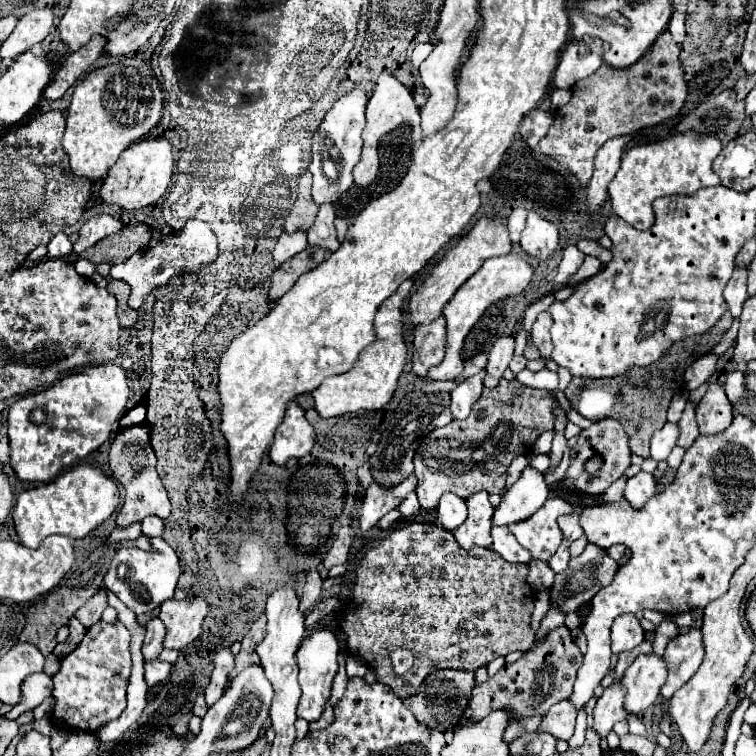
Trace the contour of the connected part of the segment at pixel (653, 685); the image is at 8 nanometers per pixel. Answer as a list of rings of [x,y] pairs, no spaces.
[[[641,655],[623,675],[625,705],[623,709],[631,715],[639,715],[649,709],[659,697],[659,689],[667,679],[665,661],[657,655]]]

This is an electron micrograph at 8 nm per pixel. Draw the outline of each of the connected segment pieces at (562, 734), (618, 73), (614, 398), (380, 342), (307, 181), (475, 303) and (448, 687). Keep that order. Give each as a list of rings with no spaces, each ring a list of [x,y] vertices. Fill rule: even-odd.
[[[559,701],[543,717],[537,731],[539,733],[551,733],[555,739],[569,741],[573,735],[573,729],[575,729],[575,717],[577,717],[577,711],[573,709],[571,701]]]
[[[663,31],[635,65],[615,69],[603,63],[591,77],[575,83],[571,87],[571,101],[555,113],[553,125],[539,141],[539,153],[555,159],[565,171],[573,173],[579,187],[587,187],[593,173],[595,153],[607,139],[659,125],[681,111],[687,97],[687,83],[683,79],[679,51],[681,49],[671,33]]]
[[[729,311],[719,319],[713,331],[701,335],[701,337],[689,337],[679,343],[675,343],[667,355],[659,361],[655,361],[651,367],[633,367],[623,377],[611,377],[611,379],[587,379],[587,377],[573,377],[571,383],[565,389],[565,397],[571,401],[571,407],[583,415],[589,421],[599,421],[605,417],[617,419],[623,429],[629,435],[629,447],[633,455],[649,457],[649,439],[651,433],[657,431],[661,425],[665,425],[667,407],[677,391],[685,389],[683,373],[685,369],[697,361],[701,355],[709,353],[715,345],[719,345],[721,337],[729,331],[733,323],[733,317]]]
[[[403,281],[399,285],[399,291],[391,299],[385,299],[385,303],[379,307],[377,317],[375,317],[375,343],[367,345],[361,353],[359,359],[355,361],[355,367],[351,371],[325,379],[311,395],[315,401],[315,411],[319,413],[321,419],[353,413],[353,411],[379,411],[383,409],[393,391],[397,389],[397,379],[403,371],[405,357],[407,357],[407,345],[403,341],[403,325],[401,325],[401,305],[409,297],[409,291],[413,287],[413,281]]]
[[[305,173],[299,179],[299,189],[297,189],[297,201],[293,203],[293,209],[289,217],[285,217],[283,231],[291,233],[295,229],[307,231],[317,217],[317,205],[311,199],[311,173]]]
[[[517,253],[487,259],[483,263],[483,267],[463,287],[459,287],[459,291],[455,293],[455,297],[449,301],[449,305],[443,311],[443,315],[447,319],[447,355],[445,355],[441,365],[437,365],[429,371],[429,379],[439,379],[439,381],[457,379],[463,373],[461,347],[463,347],[463,339],[467,337],[469,329],[479,321],[479,317],[483,315],[483,311],[489,305],[493,305],[499,299],[513,297],[513,295],[521,293],[529,285],[531,277],[533,277],[533,267]]]
[[[451,669],[435,671],[421,683],[415,695],[403,699],[403,705],[415,715],[419,723],[437,731],[449,731],[449,729],[455,729],[459,719],[463,717],[473,685],[475,685],[475,679],[471,671],[451,671]]]

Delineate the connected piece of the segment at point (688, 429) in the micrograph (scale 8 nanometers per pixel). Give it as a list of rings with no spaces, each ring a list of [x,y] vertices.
[[[687,403],[685,411],[683,411],[683,417],[679,419],[679,439],[677,439],[677,445],[683,447],[683,449],[689,449],[693,445],[693,441],[697,439],[699,435],[699,429],[697,429],[697,421],[695,421],[695,405]]]

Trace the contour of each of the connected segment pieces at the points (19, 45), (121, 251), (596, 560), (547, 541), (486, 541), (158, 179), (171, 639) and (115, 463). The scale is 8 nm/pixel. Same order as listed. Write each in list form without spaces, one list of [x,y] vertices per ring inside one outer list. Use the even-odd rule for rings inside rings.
[[[35,9],[23,15],[17,21],[13,33],[1,43],[1,57],[15,59],[17,55],[31,49],[35,43],[41,43],[53,27],[53,11],[51,9]]]
[[[131,223],[125,225],[123,231],[109,235],[107,239],[101,239],[95,247],[83,251],[83,255],[69,255],[69,259],[77,261],[77,259],[89,259],[91,263],[99,265],[99,263],[123,263],[127,261],[133,253],[137,253],[141,247],[145,247],[151,239],[151,229],[143,223]]]
[[[589,543],[579,557],[573,557],[573,559],[569,561],[569,567],[567,567],[563,573],[555,575],[553,587],[549,589],[549,605],[551,605],[551,609],[559,607],[565,615],[571,613],[571,611],[579,611],[579,607],[585,605],[585,603],[589,603],[589,601],[593,599],[593,595],[595,595],[601,587],[605,587],[605,585],[609,585],[609,583],[613,581],[613,575],[615,575],[617,569],[619,569],[617,561],[613,561],[613,559],[605,553],[605,549]]]
[[[551,497],[529,519],[509,525],[509,531],[527,551],[531,551],[533,559],[547,561],[551,555],[555,555],[557,547],[563,541],[563,533],[557,525],[557,519],[571,511],[573,507],[567,501],[559,497]]]
[[[479,491],[467,499],[467,509],[469,517],[467,521],[453,533],[455,541],[463,549],[471,549],[475,545],[479,547],[491,547],[491,515],[493,515],[493,505],[489,503],[489,493]]]
[[[163,137],[143,139],[129,145],[117,163],[109,169],[101,187],[101,199],[107,205],[119,205],[121,209],[143,209],[163,197],[173,175],[173,151],[171,143]]]
[[[199,597],[169,599],[159,607],[159,619],[167,627],[165,647],[183,649],[201,633],[201,623],[207,615],[207,603]]]
[[[135,425],[129,429],[123,429],[117,433],[111,451],[109,451],[109,469],[125,487],[125,503],[117,515],[117,527],[129,527],[131,523],[141,523],[147,515],[157,515],[159,519],[167,519],[171,513],[171,503],[167,497],[165,487],[161,485],[161,479],[155,471],[155,453],[149,443],[149,427],[147,425]]]

